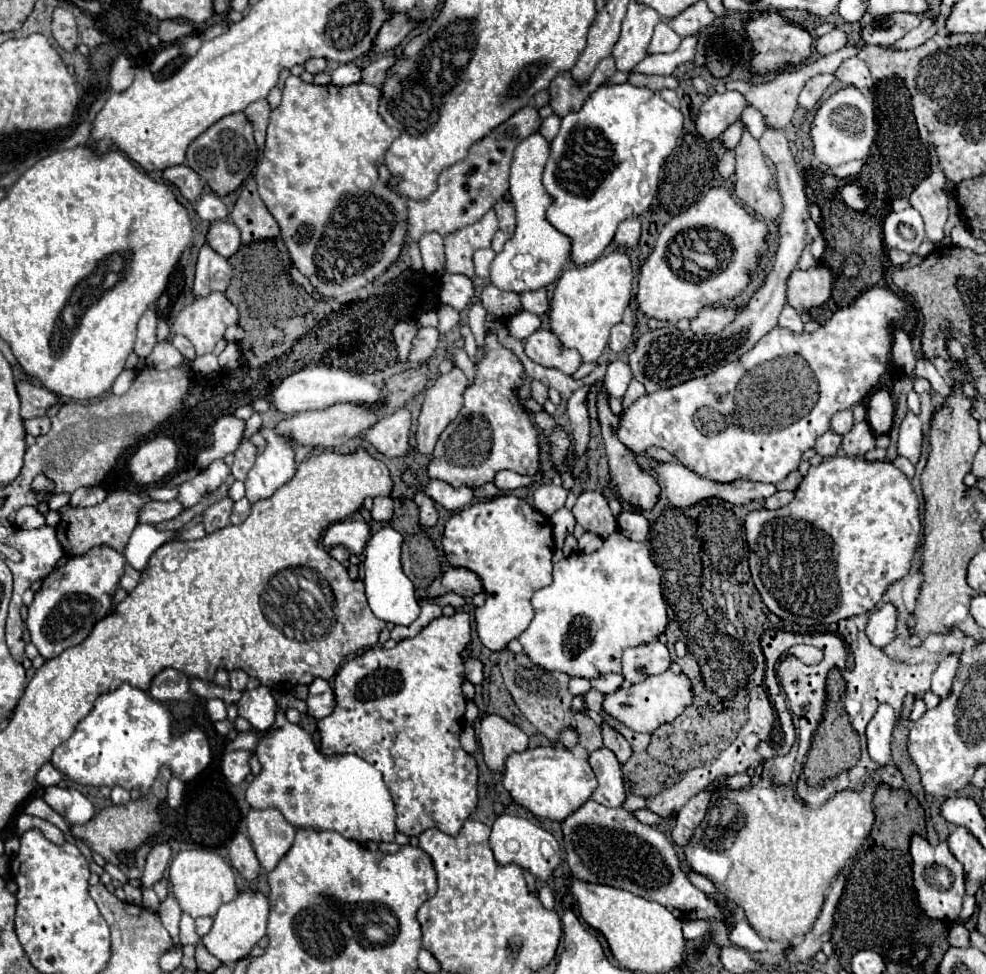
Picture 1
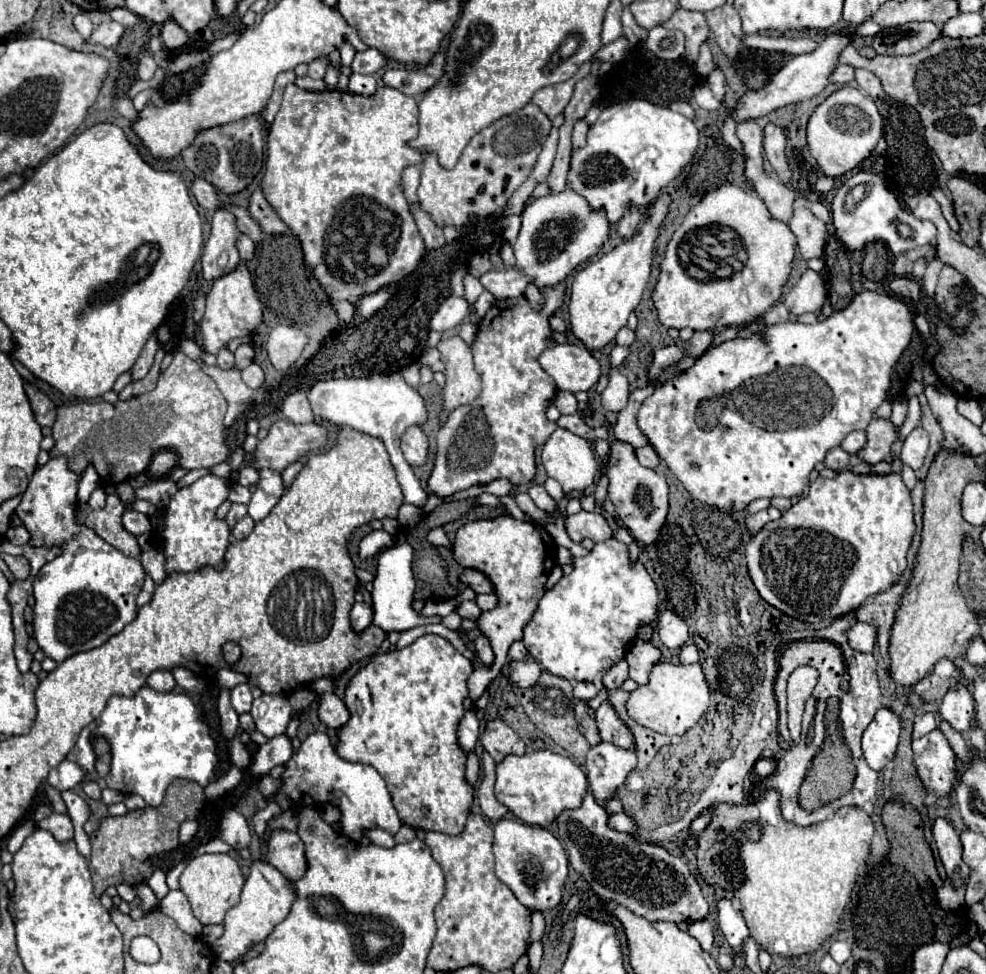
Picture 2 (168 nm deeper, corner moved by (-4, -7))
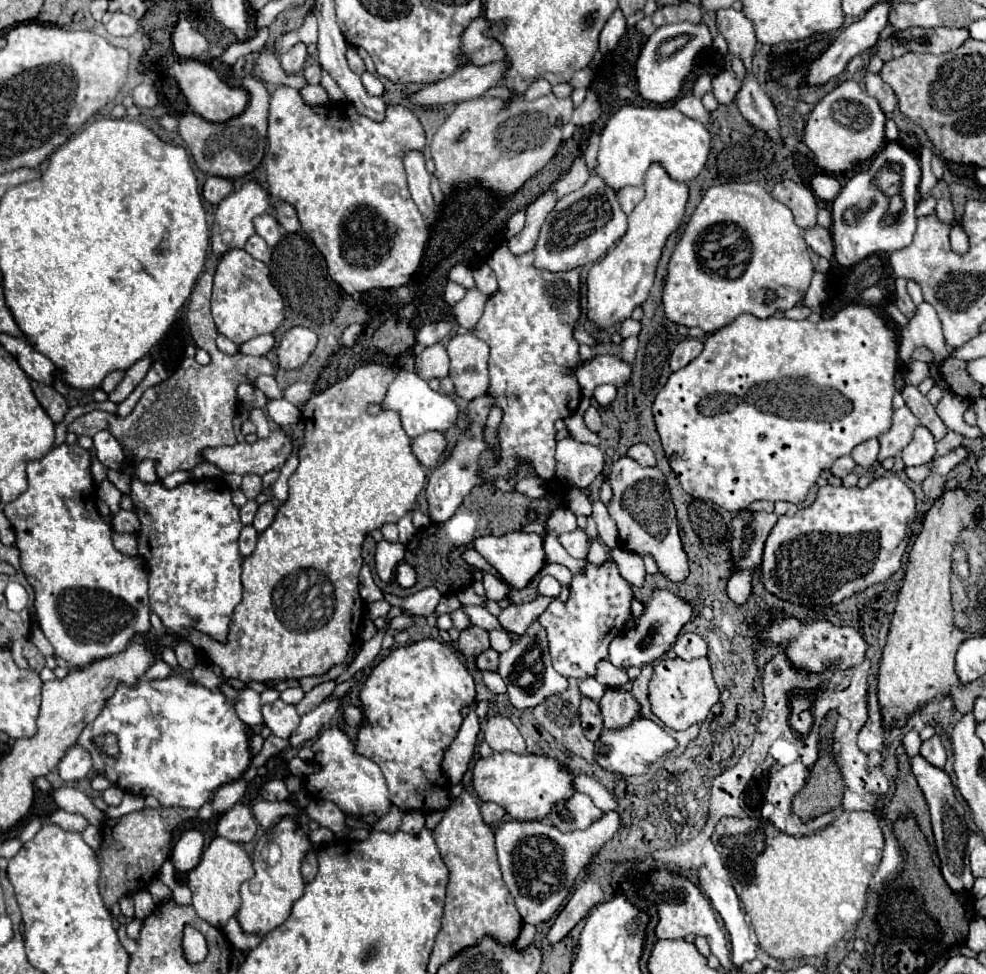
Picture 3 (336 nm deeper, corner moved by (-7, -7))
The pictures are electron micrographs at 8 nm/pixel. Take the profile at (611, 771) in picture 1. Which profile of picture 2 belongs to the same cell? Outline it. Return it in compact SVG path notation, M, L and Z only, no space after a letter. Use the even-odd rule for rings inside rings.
M601 741L587 753L587 779L595 797L595 803L605 807L625 783L625 777L637 765L635 749L621 749L617 745Z

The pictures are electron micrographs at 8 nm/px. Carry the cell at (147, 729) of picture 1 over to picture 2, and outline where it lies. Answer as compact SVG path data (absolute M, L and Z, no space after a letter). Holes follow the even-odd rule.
M145 685L131 697L111 697L101 717L81 731L79 741L67 755L67 759L81 765L91 779L97 777L97 753L93 747L93 739L97 737L107 739L111 751L111 771L105 777L105 787L125 795L137 793L149 807L157 807L163 801L165 789L173 779L193 779L205 787L219 767L211 731L201 721L191 697L185 693L157 693Z

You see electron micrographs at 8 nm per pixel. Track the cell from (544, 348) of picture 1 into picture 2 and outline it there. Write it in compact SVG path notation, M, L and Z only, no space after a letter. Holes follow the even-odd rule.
M555 345L539 355L539 365L553 377L563 391L589 391L601 371L597 359L583 345Z

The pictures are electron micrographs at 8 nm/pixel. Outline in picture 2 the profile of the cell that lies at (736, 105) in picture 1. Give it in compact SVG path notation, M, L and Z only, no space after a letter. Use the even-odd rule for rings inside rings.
M839 31L835 35L829 35L825 41L819 43L819 47L813 53L807 55L797 55L793 57L789 63L785 63L777 73L773 73L767 83L761 89L751 89L747 93L743 93L737 99L737 105L731 109L731 117L735 117L737 123L741 121L749 121L749 119L759 119L769 115L771 111L785 107L789 103L797 103L797 101L805 101L815 97L817 93L821 93L827 83L829 83L829 75L831 71L837 67L837 55L839 51L849 43L851 39L845 35L845 31Z

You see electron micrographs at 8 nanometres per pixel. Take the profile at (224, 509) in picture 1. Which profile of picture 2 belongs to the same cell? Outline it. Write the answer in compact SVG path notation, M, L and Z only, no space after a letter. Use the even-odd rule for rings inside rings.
M233 503L231 509L229 509L229 513L227 513L227 517L225 517L229 529L231 529L231 527L233 527L245 513L247 513L247 505L237 505L237 503Z

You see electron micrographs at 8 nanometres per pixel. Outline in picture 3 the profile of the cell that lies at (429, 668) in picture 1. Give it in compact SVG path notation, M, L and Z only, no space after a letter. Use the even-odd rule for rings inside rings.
M424 639L406 647L398 647L370 671L360 693L366 725L358 733L356 751L380 765L386 777L390 801L400 811L416 809L422 813L430 813L436 809L448 809L452 805L448 797L448 781L442 773L440 763L444 751L450 747L462 725L460 711L474 701L474 695L476 691L470 671L446 643L434 639Z

